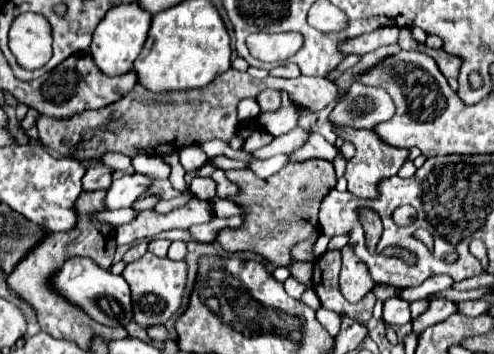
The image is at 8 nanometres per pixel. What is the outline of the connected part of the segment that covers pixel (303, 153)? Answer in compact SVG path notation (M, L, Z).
M311 132L307 142L301 148L293 150L289 158L291 158L291 162L303 162L303 160L311 160L311 158L323 158L323 160L331 162L337 154L339 154L339 150L333 144L329 144L321 134Z

